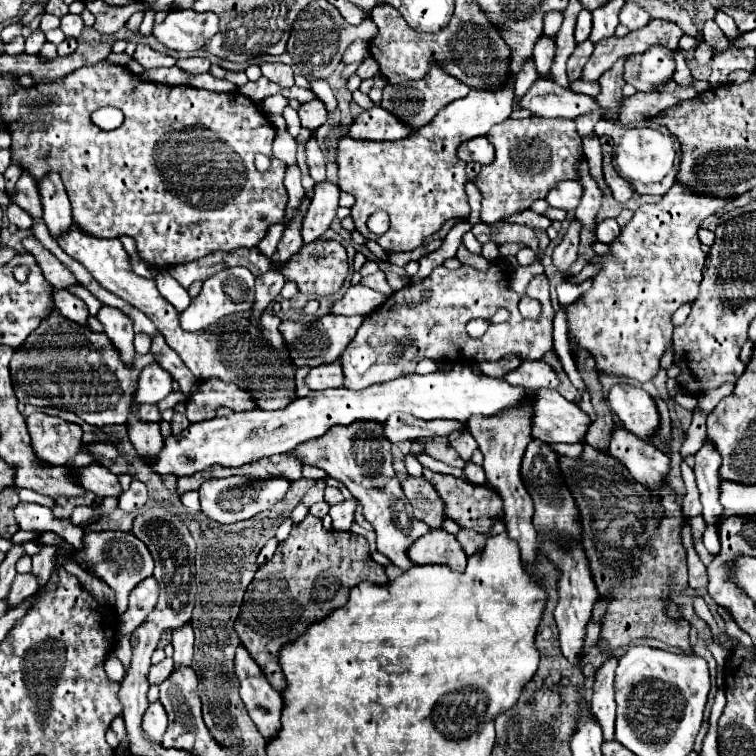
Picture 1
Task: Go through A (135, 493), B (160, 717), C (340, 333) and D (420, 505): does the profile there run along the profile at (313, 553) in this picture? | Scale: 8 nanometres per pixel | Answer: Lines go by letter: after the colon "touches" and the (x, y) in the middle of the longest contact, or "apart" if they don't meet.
A: apart
B: apart
C: apart
D: apart

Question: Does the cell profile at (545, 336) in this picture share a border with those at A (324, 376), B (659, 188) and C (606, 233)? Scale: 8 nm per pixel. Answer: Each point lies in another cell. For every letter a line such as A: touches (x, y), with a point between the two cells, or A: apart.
A: touches (342, 371)
B: apart
C: apart

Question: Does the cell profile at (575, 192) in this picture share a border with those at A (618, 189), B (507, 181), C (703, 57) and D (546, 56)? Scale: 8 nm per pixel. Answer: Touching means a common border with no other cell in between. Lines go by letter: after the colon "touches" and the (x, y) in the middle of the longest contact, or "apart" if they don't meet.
A: apart
B: touches (559, 182)
C: apart
D: apart

